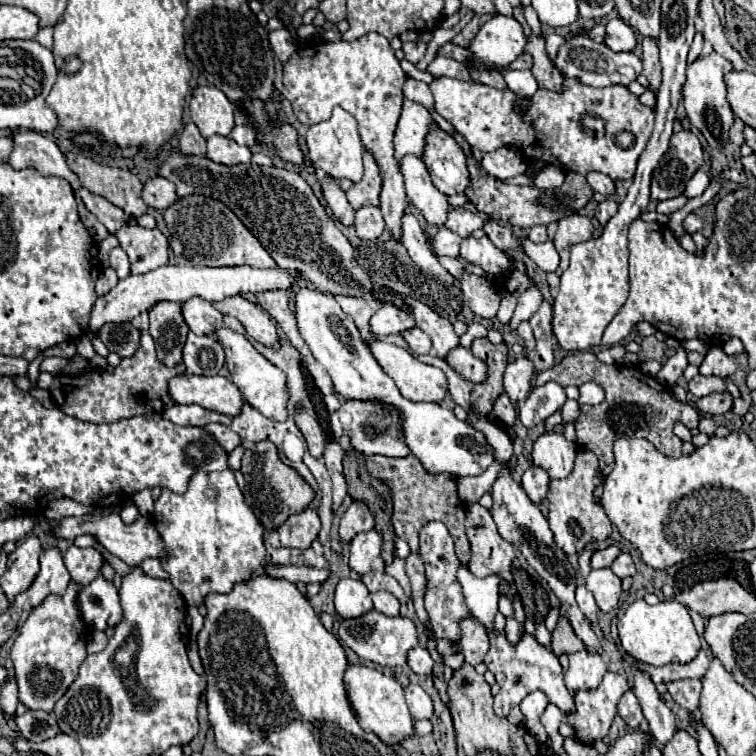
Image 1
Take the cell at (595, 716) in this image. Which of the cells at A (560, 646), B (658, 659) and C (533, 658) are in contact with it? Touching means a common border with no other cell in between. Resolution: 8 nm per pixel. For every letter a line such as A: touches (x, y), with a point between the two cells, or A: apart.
A: apart
B: apart
C: touches (573, 703)

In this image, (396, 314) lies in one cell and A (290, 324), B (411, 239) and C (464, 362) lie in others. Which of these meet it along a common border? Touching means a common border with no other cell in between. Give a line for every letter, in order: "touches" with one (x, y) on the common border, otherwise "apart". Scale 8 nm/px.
A: apart
B: apart
C: apart

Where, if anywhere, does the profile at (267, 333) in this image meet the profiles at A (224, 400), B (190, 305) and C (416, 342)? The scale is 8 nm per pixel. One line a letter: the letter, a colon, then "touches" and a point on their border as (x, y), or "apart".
A: apart
B: touches (217, 308)
C: apart

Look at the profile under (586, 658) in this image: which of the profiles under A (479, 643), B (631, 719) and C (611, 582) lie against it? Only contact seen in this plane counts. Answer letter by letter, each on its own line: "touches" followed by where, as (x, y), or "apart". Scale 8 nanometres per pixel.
A: apart
B: apart
C: apart

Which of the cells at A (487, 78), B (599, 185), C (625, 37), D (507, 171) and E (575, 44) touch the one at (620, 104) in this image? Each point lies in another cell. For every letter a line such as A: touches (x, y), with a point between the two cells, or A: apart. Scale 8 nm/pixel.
A: touches (492, 87)
B: touches (601, 173)
C: apart
D: touches (510, 145)
E: touches (595, 86)

